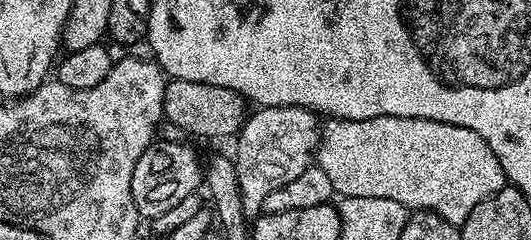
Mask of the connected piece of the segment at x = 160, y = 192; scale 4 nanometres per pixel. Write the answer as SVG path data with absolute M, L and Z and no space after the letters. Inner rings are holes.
M156 141L137 160L137 168L133 168L133 204L137 208L140 219L153 220L161 216L161 212L169 212L185 196L196 193L204 181L204 167L199 166L199 158L186 146L186 141Z

